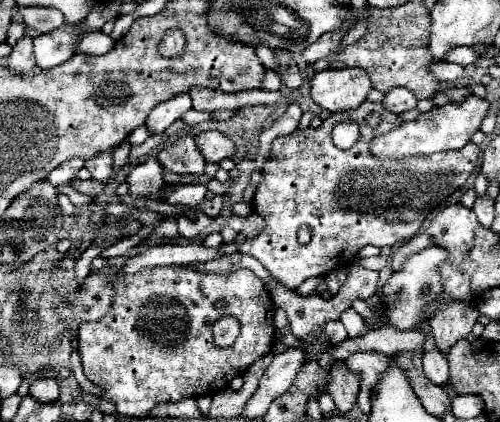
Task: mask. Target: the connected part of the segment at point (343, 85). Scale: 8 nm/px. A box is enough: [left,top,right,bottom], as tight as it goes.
[310,69,370,113]

